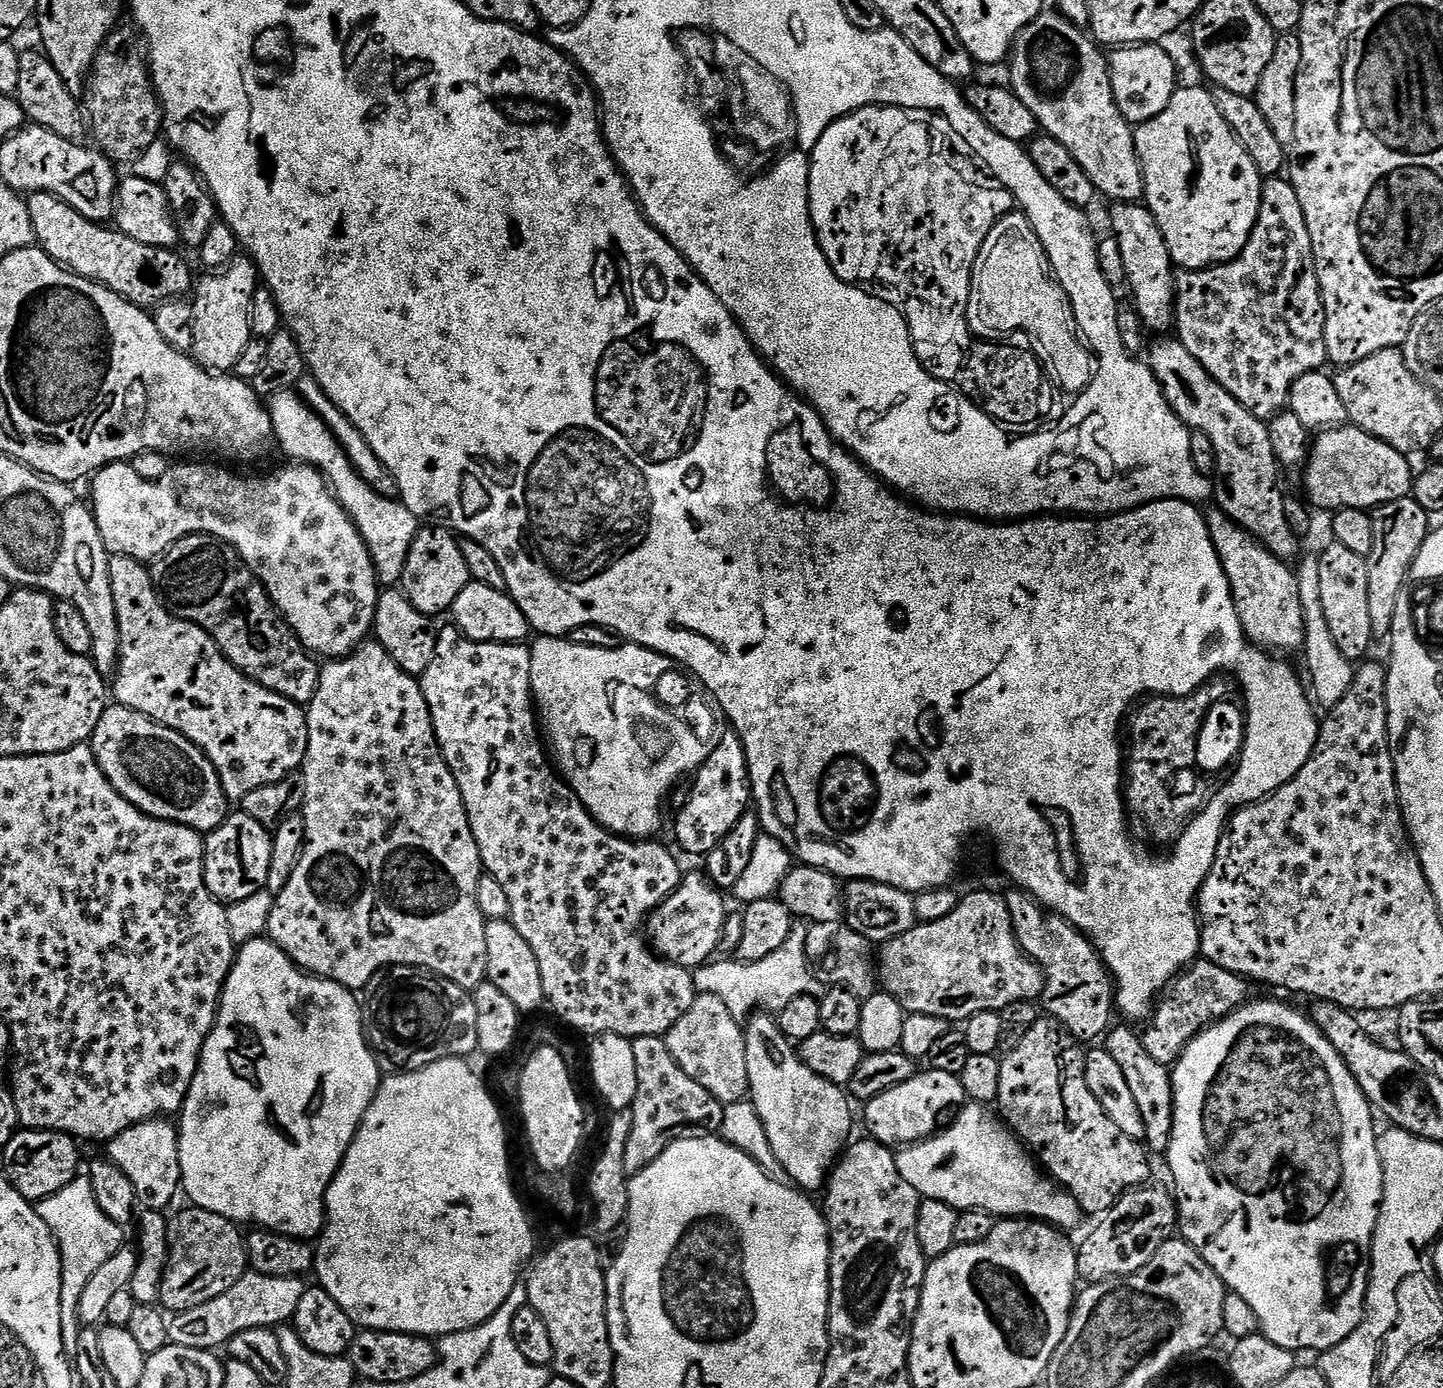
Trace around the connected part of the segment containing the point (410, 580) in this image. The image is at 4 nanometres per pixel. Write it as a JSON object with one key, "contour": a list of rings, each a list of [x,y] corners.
{"contour":[[[421,527],[420,533],[414,538],[414,546],[410,546],[406,570],[400,579],[402,591],[406,598],[410,598],[414,610],[422,610],[422,614],[439,618],[443,612],[445,615],[451,609],[458,594],[462,594],[462,590],[466,590],[471,583],[473,578],[470,570],[466,570],[466,558],[462,558],[460,540],[447,527]]]}

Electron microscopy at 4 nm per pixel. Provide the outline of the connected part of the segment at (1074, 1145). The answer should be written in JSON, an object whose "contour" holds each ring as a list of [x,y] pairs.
{"contour":[[[1041,1018],[1034,1022],[1030,1034],[1026,1034],[1026,1038],[1022,1038],[1014,1050],[1003,1053],[1000,1062],[1002,1078],[998,1078],[996,1104],[1004,1123],[1035,1157],[1041,1169],[1068,1191],[1085,1213],[1104,1214],[1116,1205],[1125,1192],[1149,1183],[1150,1156],[1141,1141],[1130,1138],[1130,1134],[1118,1130],[1117,1124],[1110,1122],[1110,1114],[1106,1114],[1098,1098],[1090,1094],[1090,1086],[1086,1086],[1086,1052],[1080,1048],[1083,1048],[1081,1041],[1073,1038],[1068,1028],[1057,1020]]]}

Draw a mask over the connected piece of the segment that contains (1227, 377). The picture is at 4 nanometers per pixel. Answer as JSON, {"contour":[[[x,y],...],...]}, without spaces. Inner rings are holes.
{"contour":[[[1268,178],[1263,181],[1260,189],[1260,209],[1258,210],[1258,222],[1254,226],[1254,230],[1250,234],[1250,238],[1246,242],[1246,246],[1240,253],[1233,258],[1233,260],[1226,261],[1225,264],[1214,264],[1210,268],[1201,268],[1199,270],[1180,270],[1174,276],[1176,282],[1176,318],[1174,321],[1174,336],[1175,339],[1182,342],[1182,346],[1186,346],[1186,350],[1190,350],[1190,354],[1194,354],[1194,358],[1198,358],[1198,362],[1202,362],[1202,366],[1208,371],[1210,375],[1227,390],[1236,401],[1242,406],[1246,406],[1246,410],[1250,410],[1250,414],[1254,414],[1254,418],[1262,421],[1269,421],[1277,413],[1285,411],[1288,407],[1288,395],[1294,386],[1294,382],[1302,376],[1310,372],[1321,371],[1329,363],[1328,351],[1326,350],[1326,342],[1324,341],[1324,299],[1320,293],[1320,283],[1318,282],[1318,274],[1316,273],[1316,263],[1314,262],[1314,246],[1310,242],[1310,230],[1306,230],[1306,214],[1302,214],[1302,206],[1298,202],[1298,194],[1294,194],[1294,186],[1286,178]]]}

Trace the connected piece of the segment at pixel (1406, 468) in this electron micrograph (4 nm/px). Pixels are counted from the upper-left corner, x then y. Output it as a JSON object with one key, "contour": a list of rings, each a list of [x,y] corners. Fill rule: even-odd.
{"contour":[[[1337,426],[1321,431],[1311,445],[1303,469],[1304,488],[1308,491],[1311,507],[1363,508],[1371,510],[1386,502],[1406,498],[1412,494],[1414,468],[1408,465],[1409,457],[1394,450],[1386,442],[1374,438],[1355,426]]]}

